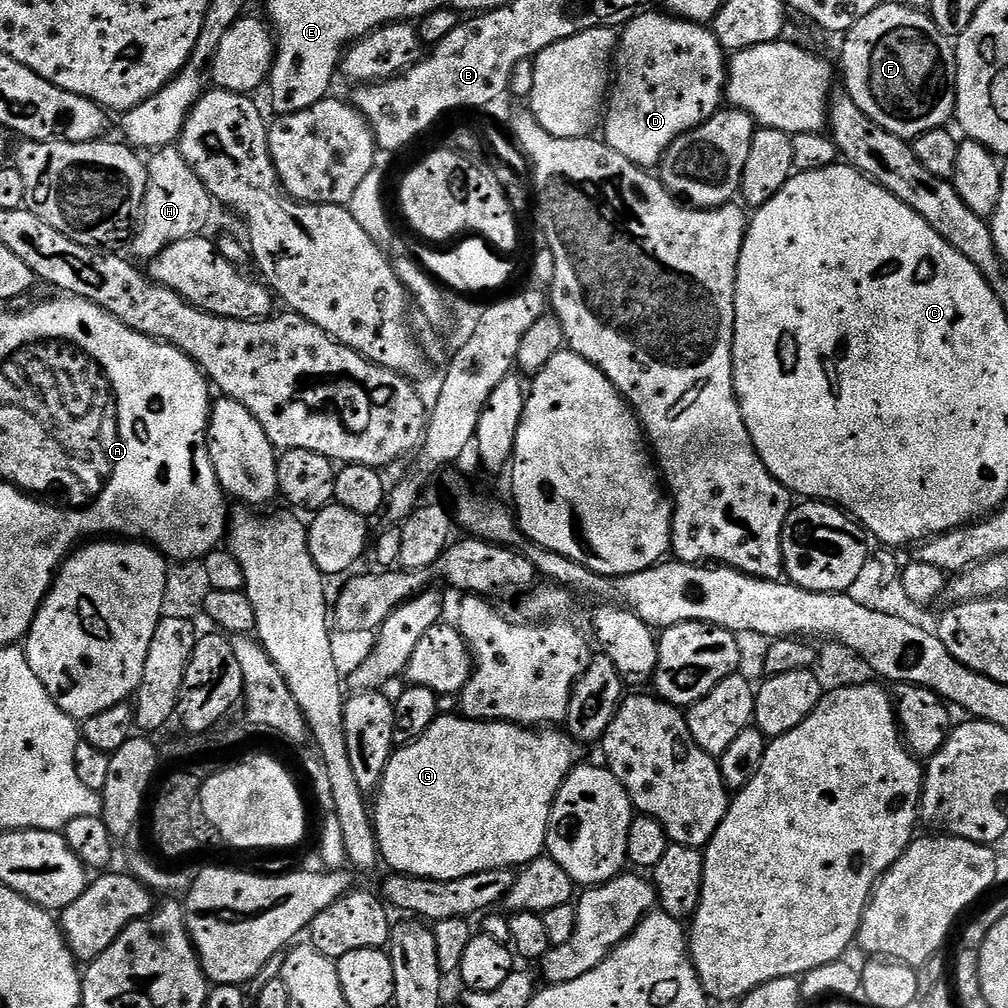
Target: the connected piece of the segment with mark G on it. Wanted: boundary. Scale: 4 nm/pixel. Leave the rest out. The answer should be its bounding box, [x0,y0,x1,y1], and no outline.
[374,714,578,880]

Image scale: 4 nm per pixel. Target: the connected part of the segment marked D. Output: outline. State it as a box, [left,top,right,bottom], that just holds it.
[602,10,726,170]

